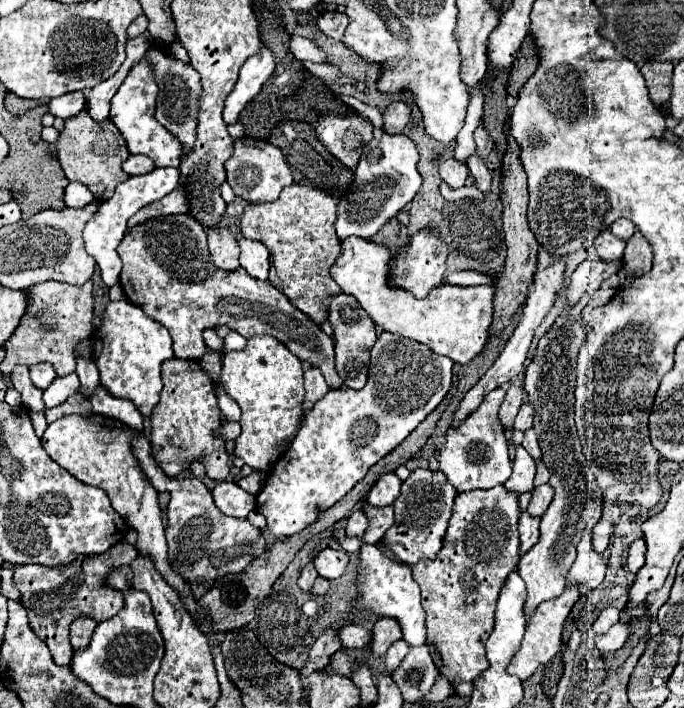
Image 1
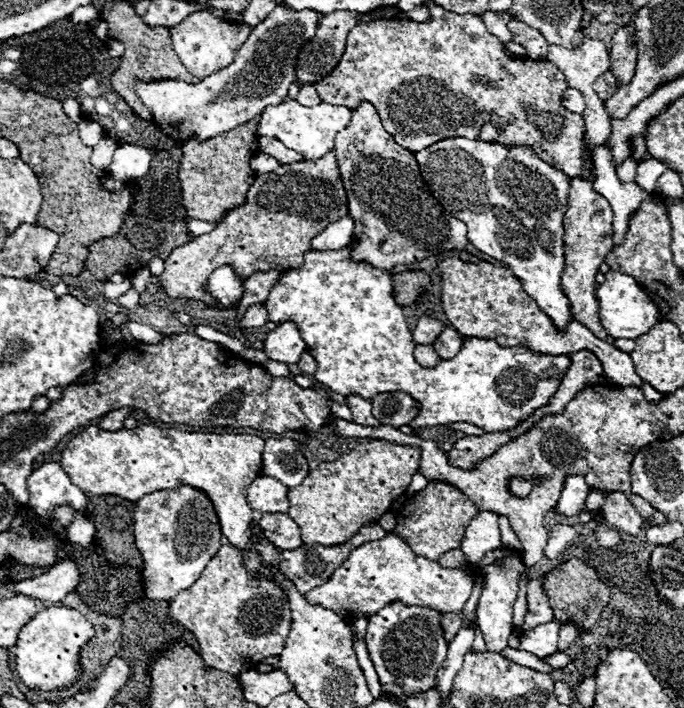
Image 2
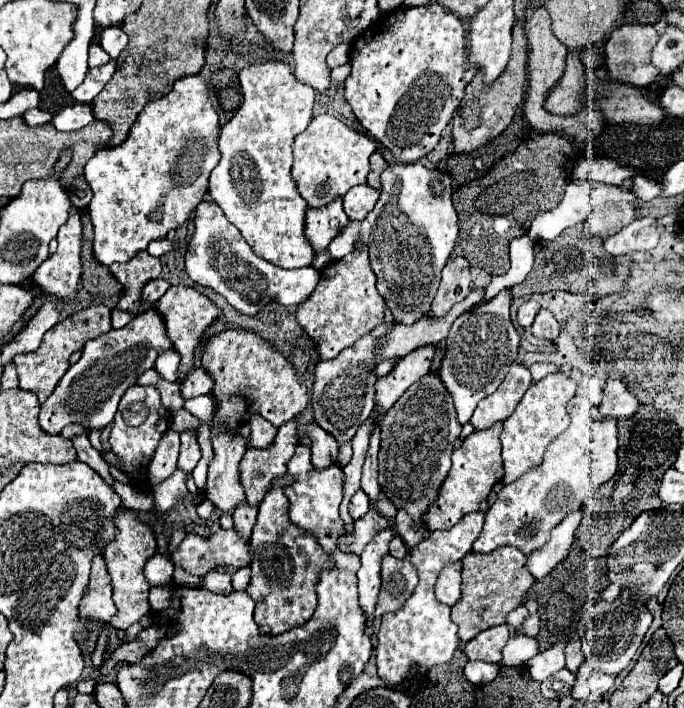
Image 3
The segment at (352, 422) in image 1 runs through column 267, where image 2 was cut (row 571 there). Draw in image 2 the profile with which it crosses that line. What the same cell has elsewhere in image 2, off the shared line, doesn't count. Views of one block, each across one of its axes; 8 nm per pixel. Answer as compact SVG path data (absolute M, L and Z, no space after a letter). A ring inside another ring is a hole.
M490 550L484 554L484 558L476 564L476 572L486 578L484 592L478 600L478 626L482 632L482 638L486 642L486 650L494 654L502 654L504 648L508 648L508 638L514 632L512 624L512 610L518 594L518 576L526 568L522 562L522 556L516 550Z

